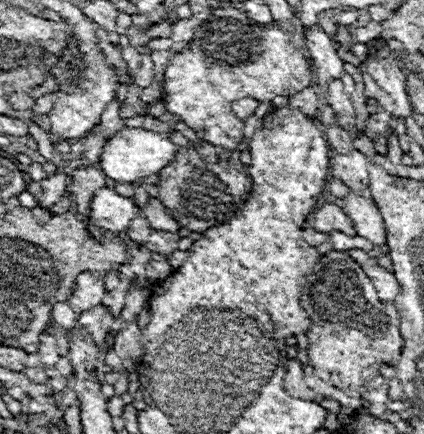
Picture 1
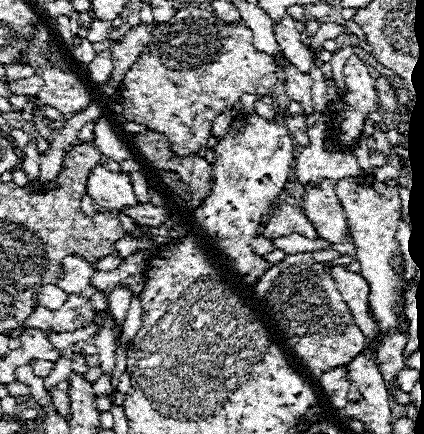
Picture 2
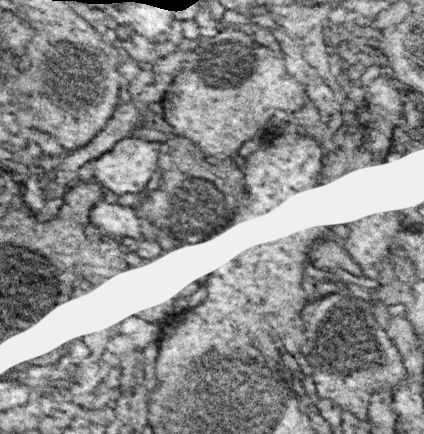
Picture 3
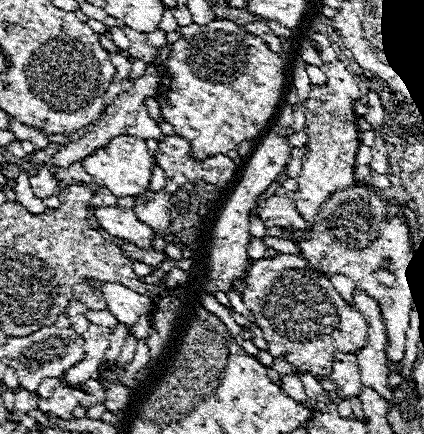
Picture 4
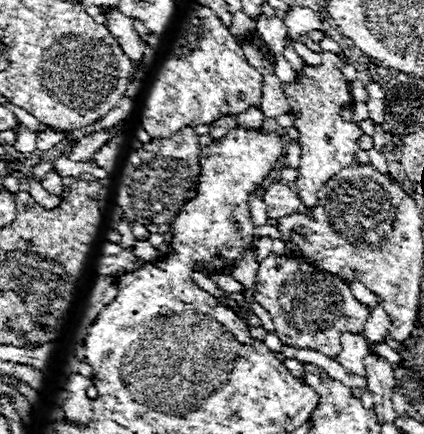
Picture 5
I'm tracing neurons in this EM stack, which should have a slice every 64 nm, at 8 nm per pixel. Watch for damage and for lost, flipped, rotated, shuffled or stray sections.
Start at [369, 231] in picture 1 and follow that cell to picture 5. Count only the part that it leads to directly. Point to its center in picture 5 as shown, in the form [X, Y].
[328, 137]

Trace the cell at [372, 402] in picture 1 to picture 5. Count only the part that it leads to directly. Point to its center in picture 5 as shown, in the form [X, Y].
[355, 349]

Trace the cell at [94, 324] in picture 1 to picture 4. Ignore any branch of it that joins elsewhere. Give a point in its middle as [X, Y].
[35, 358]

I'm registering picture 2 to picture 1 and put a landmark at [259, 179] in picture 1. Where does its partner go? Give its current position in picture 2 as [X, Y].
[222, 181]

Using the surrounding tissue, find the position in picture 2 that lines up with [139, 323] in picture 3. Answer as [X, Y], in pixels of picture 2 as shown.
[122, 257]

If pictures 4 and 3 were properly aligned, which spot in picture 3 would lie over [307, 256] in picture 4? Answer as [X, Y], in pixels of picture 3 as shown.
[355, 297]

